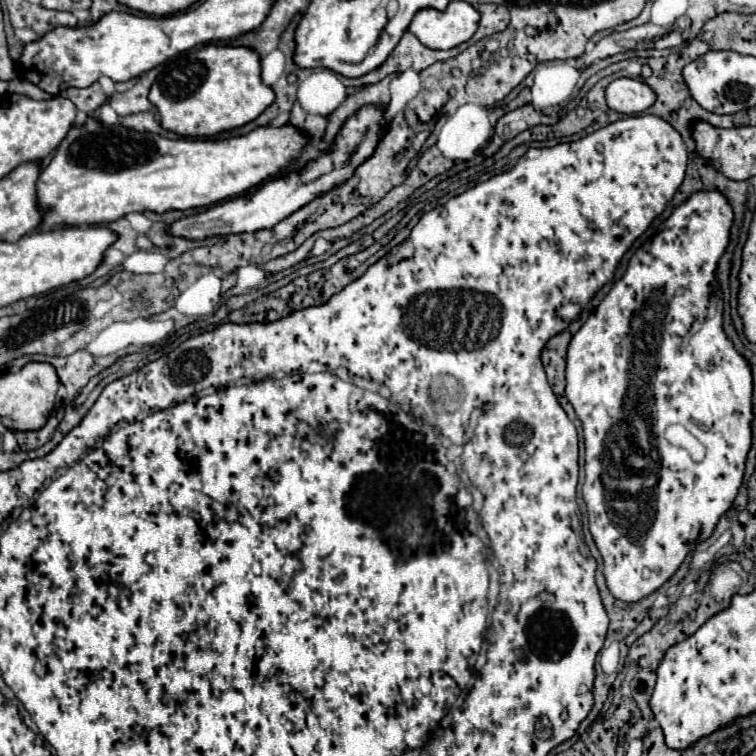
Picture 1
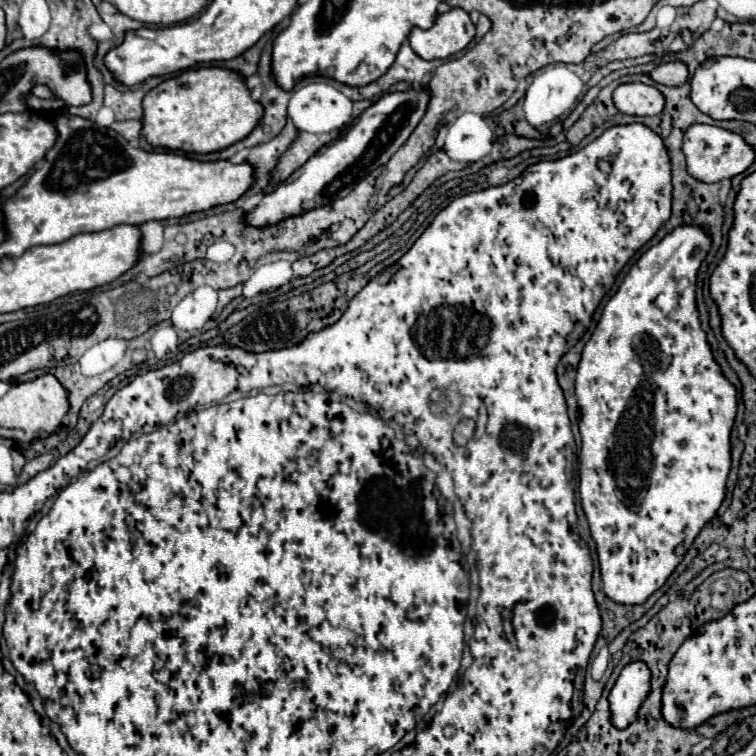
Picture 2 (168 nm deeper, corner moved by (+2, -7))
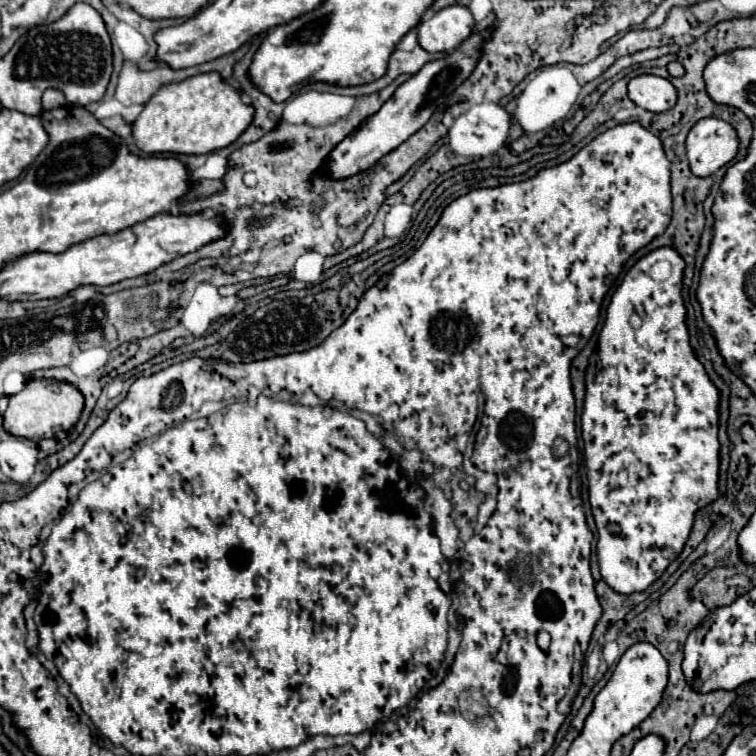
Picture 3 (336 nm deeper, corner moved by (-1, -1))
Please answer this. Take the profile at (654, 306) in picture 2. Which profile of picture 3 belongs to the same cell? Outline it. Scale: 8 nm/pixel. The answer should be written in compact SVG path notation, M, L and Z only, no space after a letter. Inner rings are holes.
M665 246L643 256L627 272L611 298L607 320L599 334L599 348L591 356L585 376L587 394L581 414L581 434L585 442L589 500L599 530L597 560L603 580L621 594L643 592L653 584L683 550L695 512L717 498L719 390L689 346L685 304L681 298L683 268L683 258ZM659 260L671 264L671 276L663 282L655 282L649 276L649 268ZM633 312L639 312L643 318L643 326L637 330L629 324Z

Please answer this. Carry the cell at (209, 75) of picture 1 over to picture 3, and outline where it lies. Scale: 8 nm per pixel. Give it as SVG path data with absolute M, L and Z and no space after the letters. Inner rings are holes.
M217 72L199 74L179 84L163 86L133 122L133 138L147 154L209 154L235 142L251 124L253 106L241 102L239 92L225 84Z

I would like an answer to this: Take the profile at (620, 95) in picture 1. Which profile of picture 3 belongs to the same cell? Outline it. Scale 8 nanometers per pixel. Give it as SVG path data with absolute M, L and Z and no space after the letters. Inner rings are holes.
M643 74L629 82L629 98L649 112L665 112L675 106L677 90L667 78Z

